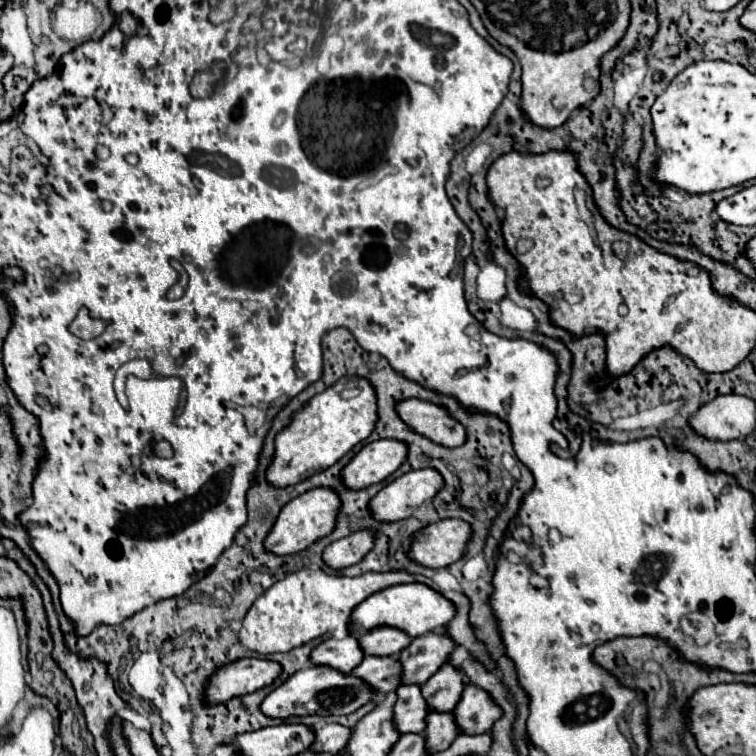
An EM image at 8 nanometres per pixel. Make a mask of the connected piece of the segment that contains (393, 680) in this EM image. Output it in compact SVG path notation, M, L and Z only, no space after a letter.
M367 655L363 663L353 669L353 675L369 683L379 695L387 695L401 685L401 663L397 663L397 655Z

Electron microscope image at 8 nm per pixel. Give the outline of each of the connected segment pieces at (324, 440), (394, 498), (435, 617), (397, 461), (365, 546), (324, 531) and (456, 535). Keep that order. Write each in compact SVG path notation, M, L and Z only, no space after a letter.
M341 377L297 411L291 425L275 437L275 457L267 469L267 481L275 487L287 487L329 469L357 443L365 441L375 423L377 395L373 387L369 387L369 381L361 377Z
M433 467L409 471L385 485L369 503L375 519L379 521L401 521L413 515L417 507L431 501L445 481Z
M405 583L397 587L387 587L371 597L367 597L363 603L359 603L351 615L355 627L365 627L365 629L375 629L381 625L391 625L397 629L403 629L409 637L419 637L429 631L435 631L439 627L445 627L457 609L449 599L445 599L441 593L433 591L425 583Z
M379 439L367 443L341 471L341 477L349 489L363 489L381 483L385 477L395 473L403 461L405 443L397 443L397 439Z
M357 531L331 543L323 551L323 559L333 569L343 569L359 563L373 549L373 531Z
M331 487L305 491L281 509L271 533L265 539L265 547L275 555L299 553L333 531L333 523L337 523L337 511L341 511L341 499L337 499L337 491L333 491Z
M441 519L413 535L409 557L425 567L449 567L465 555L473 529L463 519Z

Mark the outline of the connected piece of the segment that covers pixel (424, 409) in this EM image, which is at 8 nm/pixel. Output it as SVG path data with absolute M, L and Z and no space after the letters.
M407 399L397 405L397 413L411 429L439 445L459 447L467 441L465 427L441 405L423 399Z

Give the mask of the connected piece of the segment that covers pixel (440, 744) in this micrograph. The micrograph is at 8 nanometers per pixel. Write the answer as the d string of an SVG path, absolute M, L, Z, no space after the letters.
M439 711L429 713L425 737L427 737L427 747L431 753L445 751L459 733L461 731L457 731L457 723L453 723L453 713L449 713L449 711L447 713L439 713Z

